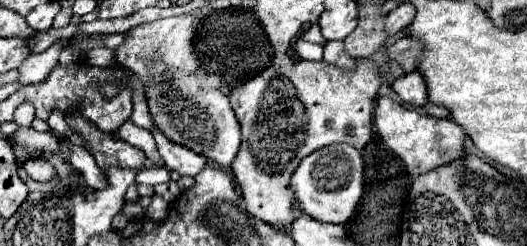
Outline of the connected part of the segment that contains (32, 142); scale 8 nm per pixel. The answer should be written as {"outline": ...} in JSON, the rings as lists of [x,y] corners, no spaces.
{"outline":[[[20,128],[20,130],[16,132],[16,142],[18,142],[18,146],[30,148],[30,150],[44,148],[44,150],[50,150],[50,152],[58,152],[58,154],[60,154],[60,144],[58,144],[58,140],[56,140],[52,134],[36,132],[34,128]]]}

